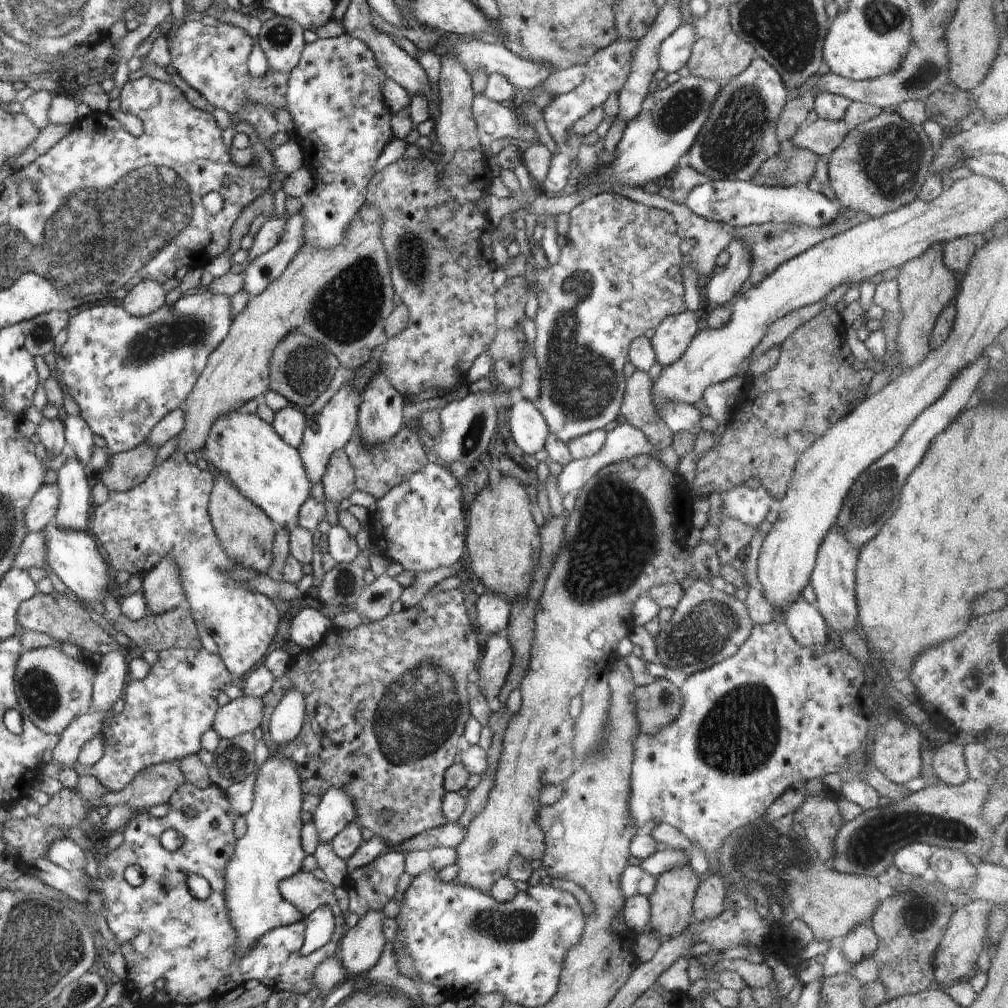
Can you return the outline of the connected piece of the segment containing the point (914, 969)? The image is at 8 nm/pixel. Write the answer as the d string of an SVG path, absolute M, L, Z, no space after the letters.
M918 885L886 897L871 918L870 925L877 936L873 958L879 966L878 981L887 992L886 1001L922 992L932 984L935 950L956 908L945 899L944 893L936 897L930 889L924 888L924 885Z

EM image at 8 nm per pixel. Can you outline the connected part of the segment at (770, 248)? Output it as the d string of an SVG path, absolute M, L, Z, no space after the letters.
M840 207L836 221L832 221L830 224L820 225L816 228L798 223L766 223L734 229L733 233L734 239L744 239L751 248L753 261L751 262L749 279L751 284L755 285L787 260L806 252L809 248L812 248L823 240L835 237L850 230L850 228L857 224L866 222L868 219L870 218L865 212Z

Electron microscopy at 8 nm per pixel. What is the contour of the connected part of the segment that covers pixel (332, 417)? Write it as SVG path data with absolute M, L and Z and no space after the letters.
M353 378L349 379L341 389L335 394L328 403L314 416L312 420L307 420L305 431L303 432L302 442L297 448L302 464L306 469L311 488L320 482L325 475L330 457L334 451L345 448L348 441L353 437L357 427L357 412L360 401L358 394L353 386Z

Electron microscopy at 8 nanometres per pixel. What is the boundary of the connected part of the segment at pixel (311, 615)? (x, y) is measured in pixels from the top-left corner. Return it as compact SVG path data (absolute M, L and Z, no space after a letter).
M306 607L293 618L289 640L305 650L312 649L327 636L332 627L332 620L327 619L319 610Z

